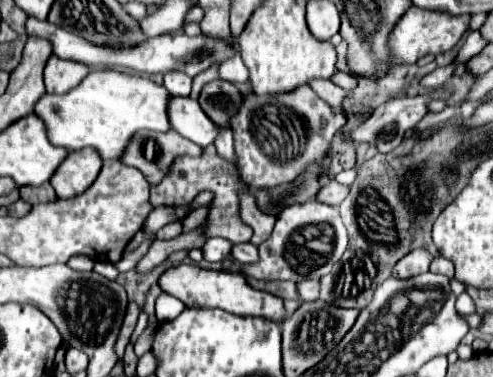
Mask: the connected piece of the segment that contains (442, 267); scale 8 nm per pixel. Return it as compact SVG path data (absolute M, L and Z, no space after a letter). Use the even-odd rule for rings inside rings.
M437 256L431 264L431 270L439 272L439 274L445 274L445 276L453 276L453 262L443 258L443 256Z

